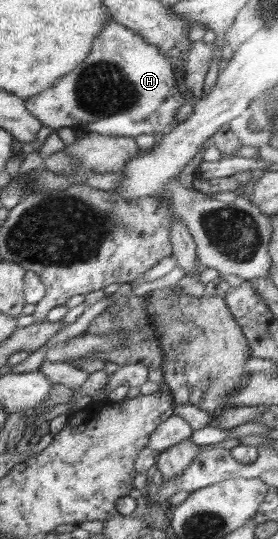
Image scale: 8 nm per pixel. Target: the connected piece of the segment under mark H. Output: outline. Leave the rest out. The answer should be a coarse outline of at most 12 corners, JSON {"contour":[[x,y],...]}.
{"contour":[[108,21],[24,99],[43,128],[155,139],[186,103],[158,45]]}

